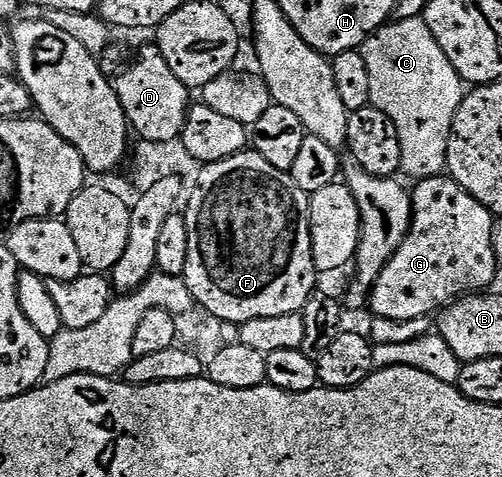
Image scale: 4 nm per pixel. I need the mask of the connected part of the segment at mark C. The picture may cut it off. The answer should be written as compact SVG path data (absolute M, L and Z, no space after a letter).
M423 17L396 21L392 20L381 26L363 44L362 53L366 60L366 68L370 72L368 101L382 112L386 112L398 128L398 138L402 144L401 171L405 175L408 173L412 180L434 178L443 175L448 165L452 125L458 108L464 103L466 83L456 71L456 65L448 59L446 52L438 44Z

